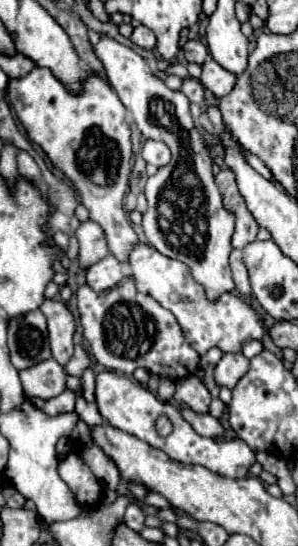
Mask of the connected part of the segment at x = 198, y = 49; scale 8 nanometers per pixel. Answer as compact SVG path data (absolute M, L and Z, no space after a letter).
M187 41L183 45L183 53L185 53L185 59L189 63L205 63L207 59L207 47L201 43L201 41Z

